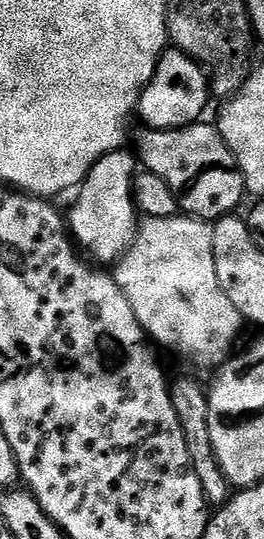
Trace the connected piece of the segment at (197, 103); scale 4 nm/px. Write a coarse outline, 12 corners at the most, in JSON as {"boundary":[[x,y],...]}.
{"boundary":[[168,48],[142,92],[149,130],[195,126],[210,99],[199,62]]}

